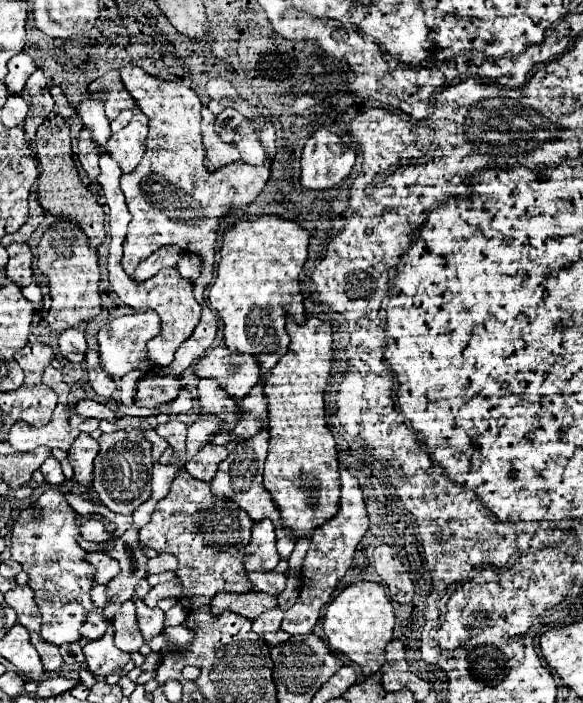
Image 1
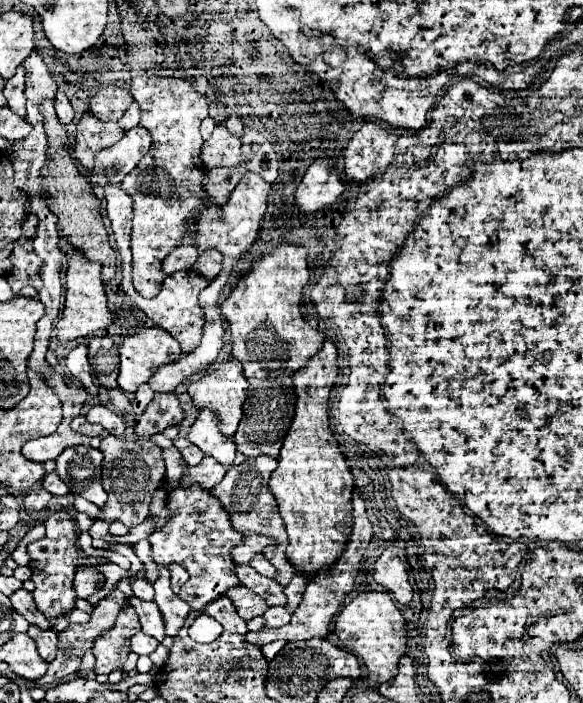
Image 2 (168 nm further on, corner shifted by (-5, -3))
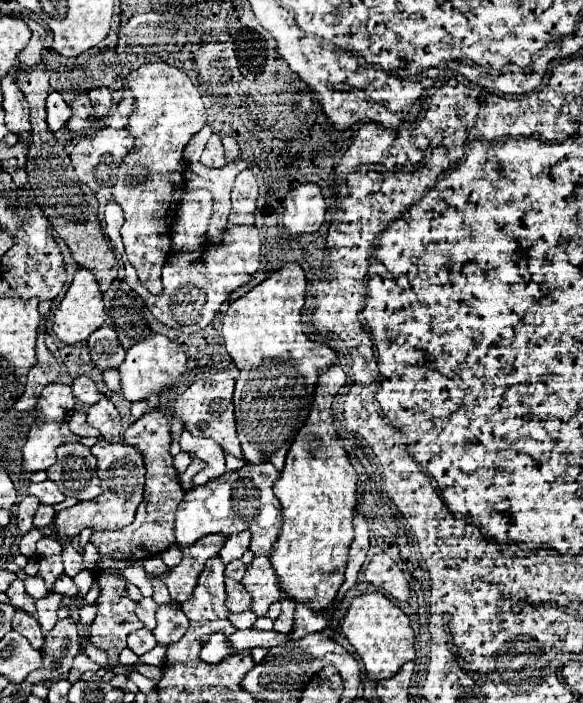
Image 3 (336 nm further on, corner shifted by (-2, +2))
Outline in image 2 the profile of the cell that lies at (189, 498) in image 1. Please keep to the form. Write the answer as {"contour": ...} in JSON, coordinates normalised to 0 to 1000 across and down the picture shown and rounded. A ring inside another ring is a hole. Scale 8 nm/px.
{"contour":[[[341,691],[293,697],[290,706],[293,740],[283,754],[266,754],[256,762],[259,788],[266,802],[304,799],[324,814],[324,825],[310,834],[307,851],[317,853],[331,868],[348,868],[352,859],[379,851],[393,836],[410,834],[403,817],[403,802],[393,791],[393,782],[417,768],[417,760],[396,751],[396,743],[383,720]]]}

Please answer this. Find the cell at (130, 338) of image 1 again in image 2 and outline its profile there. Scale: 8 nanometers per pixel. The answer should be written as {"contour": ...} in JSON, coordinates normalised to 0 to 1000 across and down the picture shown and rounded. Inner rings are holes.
{"contour":[[[266,464],[266,467],[245,467],[238,469],[232,478],[218,478],[204,495],[208,501],[208,529],[204,529],[204,552],[211,558],[235,558],[235,552],[249,543],[256,543],[256,538],[266,532],[266,526],[273,521],[304,515],[310,506],[310,492],[307,486],[280,467]]]}

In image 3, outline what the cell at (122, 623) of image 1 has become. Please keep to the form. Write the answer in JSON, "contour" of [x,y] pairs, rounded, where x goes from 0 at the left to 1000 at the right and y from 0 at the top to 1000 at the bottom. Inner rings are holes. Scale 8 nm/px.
{"contour":[[[250,892],[230,898],[220,903],[220,920],[233,929],[233,932],[247,932],[254,929],[261,920],[268,917],[268,909],[261,903],[261,898],[254,898]]]}

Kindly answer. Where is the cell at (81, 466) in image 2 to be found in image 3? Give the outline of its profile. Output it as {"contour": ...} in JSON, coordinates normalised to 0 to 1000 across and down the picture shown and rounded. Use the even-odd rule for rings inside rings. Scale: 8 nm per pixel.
{"contour":[[[117,630],[103,633],[96,639],[96,647],[99,656],[82,667],[82,681],[89,681],[113,707],[130,707],[134,713],[158,713],[175,701],[172,681],[165,676],[165,650],[154,644],[151,636],[144,636],[141,630]]]}

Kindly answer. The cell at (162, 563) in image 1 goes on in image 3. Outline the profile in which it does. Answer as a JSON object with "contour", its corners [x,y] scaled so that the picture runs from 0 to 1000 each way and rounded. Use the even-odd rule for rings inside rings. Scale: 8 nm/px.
{"contour":[[[302,855],[271,861],[268,869],[268,895],[261,898],[268,912],[278,917],[292,917],[305,912],[322,895],[322,878],[312,869],[312,861]]]}

